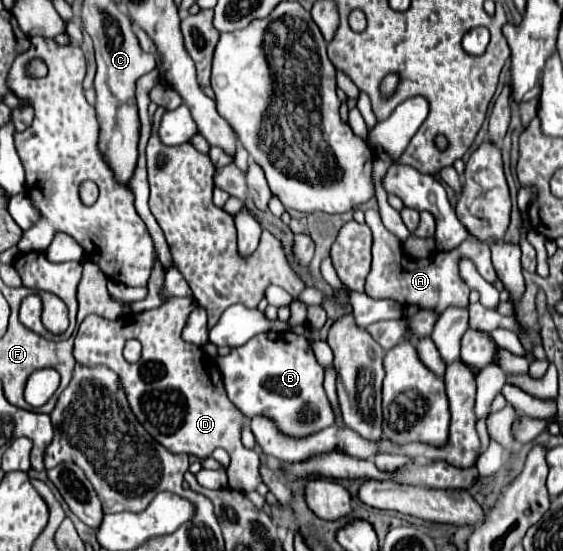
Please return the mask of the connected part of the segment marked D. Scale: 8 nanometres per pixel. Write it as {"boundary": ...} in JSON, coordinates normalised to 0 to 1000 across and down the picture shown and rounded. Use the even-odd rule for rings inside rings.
{"boundary":[[[300,541],[290,559],[272,559],[272,563],[247,566],[247,570],[222,570],[211,581],[183,581],[179,574],[162,570],[140,592],[130,646],[147,664],[162,664],[162,668],[190,664],[194,672],[204,675],[215,690],[222,715],[226,715],[229,740],[240,751],[240,759],[247,762],[247,770],[254,770],[254,777],[297,817],[343,824],[350,831],[375,828],[375,820],[382,813],[403,817],[410,828],[410,838],[403,849],[407,878],[417,889],[442,897],[442,893],[456,889],[456,882],[467,875],[460,864],[460,828],[456,828],[456,820],[439,817],[428,806],[428,780],[435,773],[435,755],[403,722],[403,711],[396,704],[396,682],[385,668],[385,657],[361,632],[353,632],[346,624],[332,624],[321,613],[321,603],[325,603],[325,592],[332,588],[332,574],[339,570],[339,559],[346,559],[343,541]],[[229,613],[243,613],[254,624],[254,646],[240,661],[229,661],[218,650],[218,628],[222,628],[222,617],[229,617]]]}

